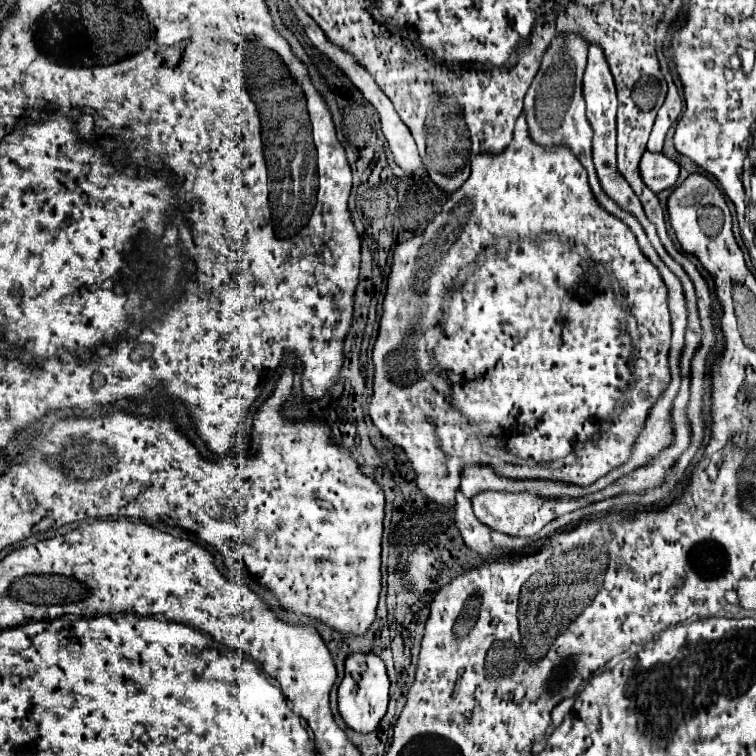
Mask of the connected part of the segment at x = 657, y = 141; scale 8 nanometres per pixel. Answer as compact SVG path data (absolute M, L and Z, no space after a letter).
M660 46L660 52L662 52L662 56L660 56L658 60L660 60L664 78L666 78L666 82L668 82L668 94L666 94L666 100L664 100L662 108L658 110L658 116L656 116L656 122L654 122L654 130L652 130L650 140L648 140L648 150L650 150L650 152L660 152L660 150L662 150L662 144L664 144L664 138L666 138L668 128L672 126L672 122L678 120L678 116L680 116L680 112L682 112L682 98L680 98L678 88L674 86L672 76L670 76L670 72L668 72L666 48Z

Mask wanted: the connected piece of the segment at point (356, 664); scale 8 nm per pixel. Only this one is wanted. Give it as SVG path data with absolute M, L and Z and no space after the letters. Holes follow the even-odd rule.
M352 654L346 658L346 676L338 688L338 710L348 728L360 734L370 734L378 728L388 706L388 686L386 666L376 654ZM356 674L360 674L360 684L354 680Z

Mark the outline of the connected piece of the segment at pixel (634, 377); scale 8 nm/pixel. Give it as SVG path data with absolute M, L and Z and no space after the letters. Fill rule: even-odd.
M522 114L520 118L518 118L518 122L516 122L516 128L514 128L514 138L512 138L512 142L502 150L502 152L480 152L474 160L472 160L472 166L470 166L470 176L468 176L468 180L456 190L456 192L452 192L450 196L448 196L448 200L446 200L446 204L442 206L442 212L426 226L426 230L422 232L422 234L418 234L418 236L414 236L414 238L410 238L410 240L404 240L404 242L400 242L400 244L396 244L396 248L394 248L394 254L392 254L392 272L390 272L390 276L388 276L388 292L386 292L386 298L384 298L384 304L382 304L382 318L380 318L380 330L378 330L378 338L376 338L376 344L374 344L374 352L372 352L372 360L374 360L374 394L372 394L372 400L370 400L370 408L368 408L368 412L370 412L370 418L372 418L372 424L382 432L382 438L386 438L386 440L390 440L394 446L400 446L402 450L404 450L404 454L408 456L408 460L410 460L410 464L412 464L412 468L414 468L414 472L416 472L416 486L420 488L420 492L424 494L424 498L428 500L428 502L434 502L434 504L438 504L444 512L448 512L448 518L450 518L450 522L454 524L456 522L456 490L460 488L460 480L462 480L462 472L464 472L464 468L466 466L482 466L482 464L486 464L486 466L492 466L500 476L504 476L504 478L512 478L512 480L528 480L528 478L542 478L542 480L556 480L556 482L566 482L566 484L576 484L576 486L590 486L590 484L594 484L598 478L602 478L602 476L606 476L608 472L612 472L614 468L618 468L618 466L622 466L626 460L630 460L630 456L632 456L632 448L634 448L634 444L636 444L636 438L640 436L640 432L644 430L644 426L646 426L646 420L648 420L648 414L650 414L650 410L652 410L652 406L658 402L658 398L662 396L662 392L670 386L670 366L668 366L668 350L670 350L670 336L672 336L672 326L670 326L670 310L668 310L668 288L666 288L666 284L664 284L664 280L662 280L662 276L660 276L660 272L658 272L658 268L642 254L642 250L640 250L640 246L638 246L638 240L636 240L636 236L634 236L634 232L620 220L620 218L616 218L616 216L612 216L610 212L606 212L600 204L598 204L598 200L594 198L594 194L592 194L592 190L590 190L590 184L588 184L588 176L586 176L586 170L584 170L584 166L580 164L580 160L572 154L572 150L566 146L566 144L554 144L554 146L544 146L544 144L538 144L538 142L534 142L532 138L530 138L530 132L528 132L528 124L526 124L526 116ZM482 246L486 246L484 248L484 252L480 254L480 258L474 262L474 264L470 264L468 268L464 268L464 272L460 274L460 280L462 280L462 284L460 286L454 286L452 290L450 290L450 296L448 296L448 302L446 302L446 310L444 310L444 318L442 318L442 298L444 298L444 292L448 290L448 286L450 286L450 282L452 280L456 280L456 274L458 274L458 268L456 266L462 266L462 264L468 264L468 262L472 262L474 258L476 258L476 252L480 252L480 248ZM628 316L633 316L632 318L636 318L638 320L638 326L640 326L640 342L636 344L636 346L632 346L632 338L630 338L630 334L628 334ZM438 320L442 320L440 322L440 326L444 328L444 340L440 340L438 344L436 344L436 348L434 348L434 356L436 356L436 366L442 370L442 380L446 382L446 386L448 386L448 396L446 394L440 394L424 376L428 374L428 372L432 372L434 370L434 364L430 364L430 360L428 360L428 348L426 348L426 338L424 338L424 332L430 328L430 326L434 326ZM428 418L434 418L434 422L430 422Z

